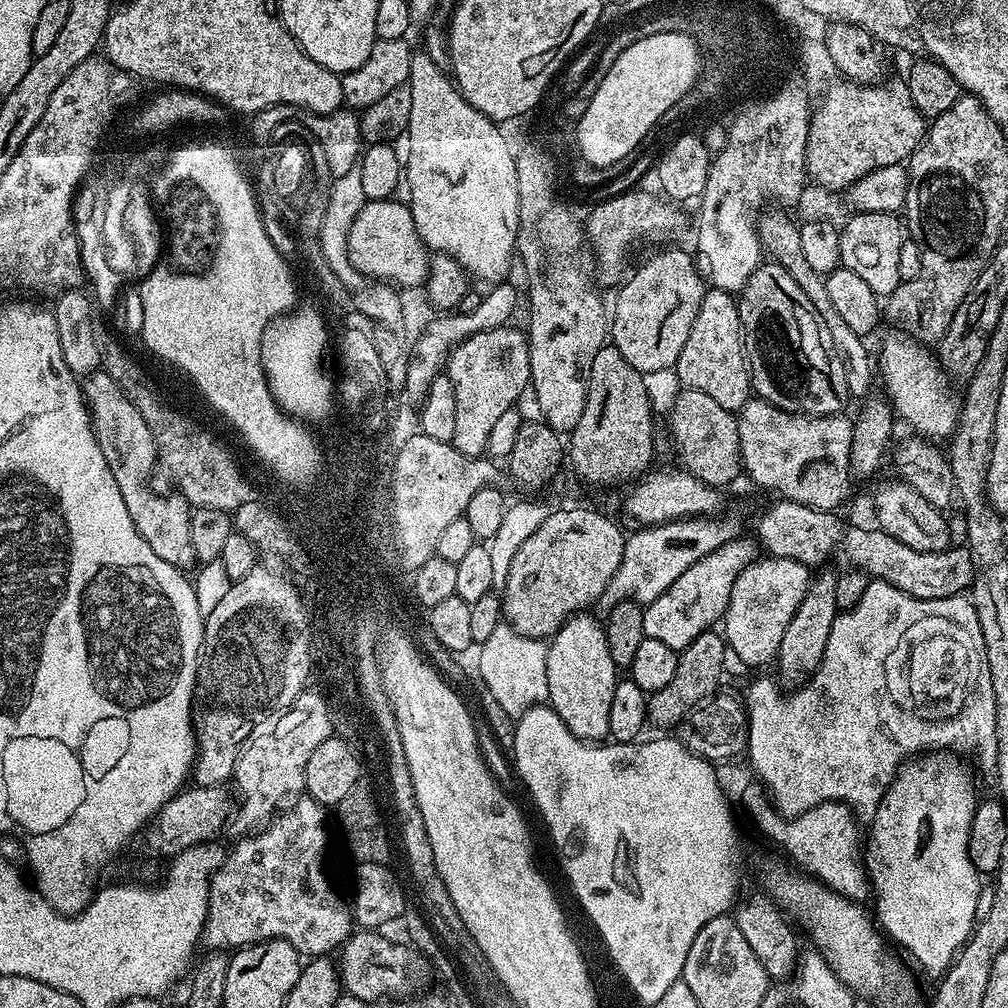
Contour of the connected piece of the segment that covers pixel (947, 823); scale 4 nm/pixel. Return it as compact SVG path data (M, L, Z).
M920 762L905 763L897 772L872 816L872 833L866 836L866 871L871 895L876 895L874 919L881 933L891 943L893 940L898 947L905 948L909 958L926 975L939 978L967 944L982 908L982 876L968 853L978 795L966 781L955 780L944 772L935 772L928 764L916 763Z

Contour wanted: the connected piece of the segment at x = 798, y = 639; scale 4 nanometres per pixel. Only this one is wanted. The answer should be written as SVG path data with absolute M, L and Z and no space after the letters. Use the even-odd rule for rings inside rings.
M817 571L809 579L806 594L802 594L802 602L798 610L794 610L794 618L790 618L790 626L786 626L786 634L782 634L782 642L776 651L775 667L780 667L779 679L788 686L799 686L809 680L820 668L826 650L826 638L830 638L830 630L834 626L834 618L838 615L834 586L837 573Z

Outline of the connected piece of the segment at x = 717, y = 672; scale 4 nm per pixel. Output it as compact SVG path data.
M709 630L698 634L690 646L679 653L680 661L674 678L662 690L651 693L648 696L648 719L660 728L675 729L680 721L685 720L702 701L707 700L713 692L721 687L720 676L725 675L724 671L724 650L726 641L719 631Z

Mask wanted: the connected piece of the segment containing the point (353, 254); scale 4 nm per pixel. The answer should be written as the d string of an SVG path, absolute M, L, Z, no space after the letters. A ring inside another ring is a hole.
M393 199L370 200L365 202L362 210L358 210L358 218L354 218L354 226L350 226L348 253L354 270L358 270L364 277L371 278L376 282L387 282L404 289L416 288L420 283L421 287L428 279L430 252L421 238L420 232L414 226L411 207L399 204Z

